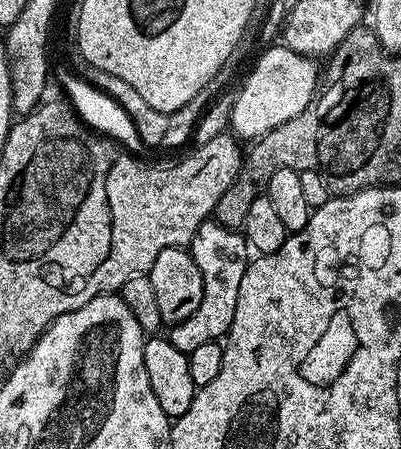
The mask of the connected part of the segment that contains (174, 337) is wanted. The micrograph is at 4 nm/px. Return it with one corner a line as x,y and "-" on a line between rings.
217,219
205,220
196,230
188,251
199,267
203,279
203,297
200,306
187,318
169,329
168,338
181,352
190,353
196,346
204,346
208,342
218,340
229,329
232,318
236,314
236,298
240,294
240,278
244,278
244,270
248,263
248,245
241,231
225,228
217,224

